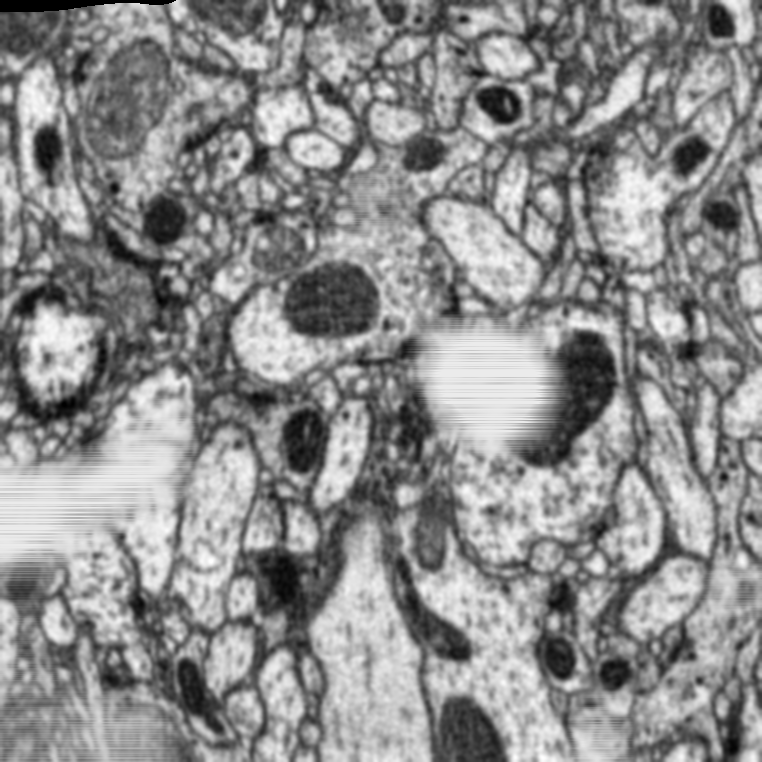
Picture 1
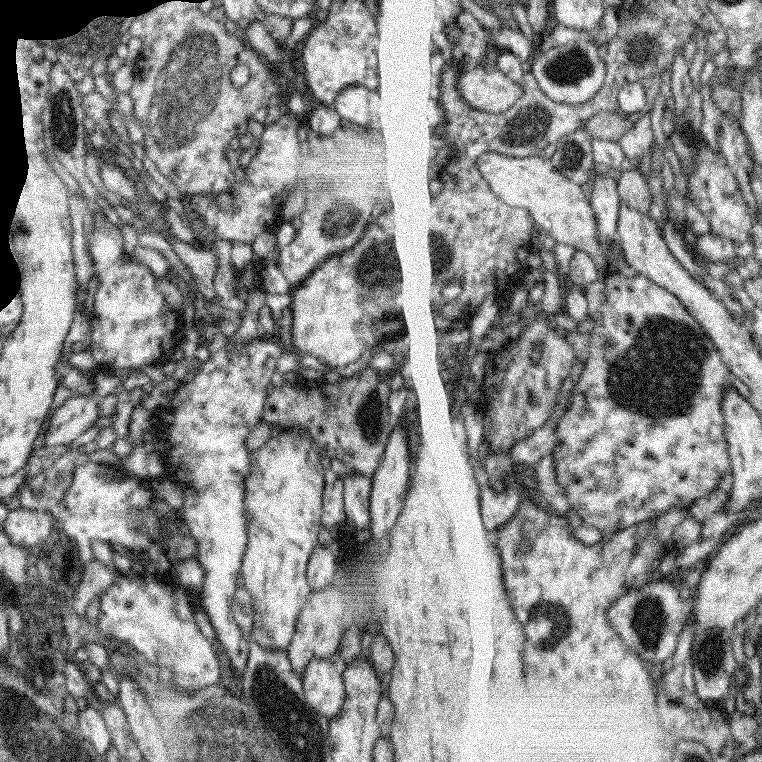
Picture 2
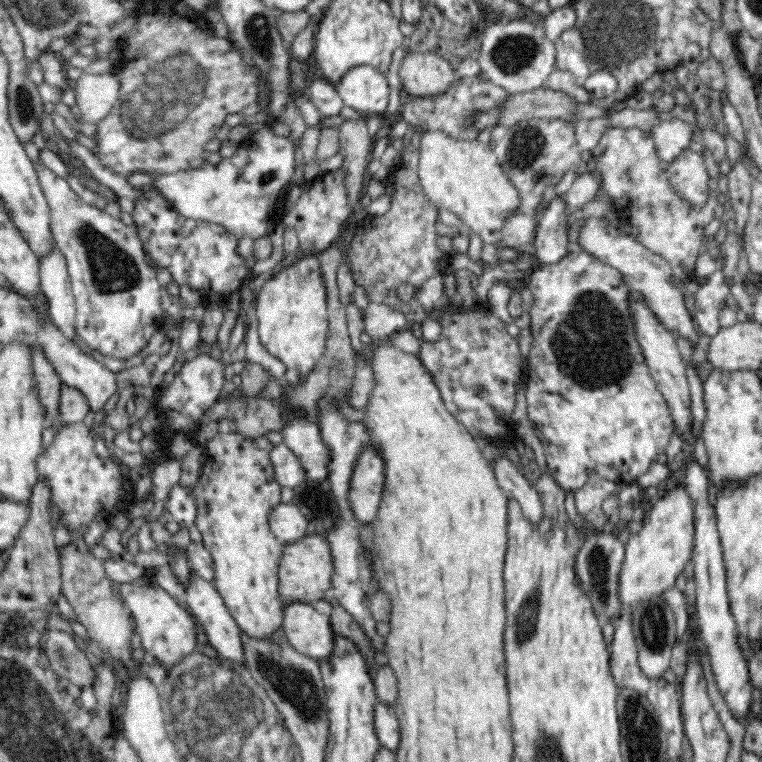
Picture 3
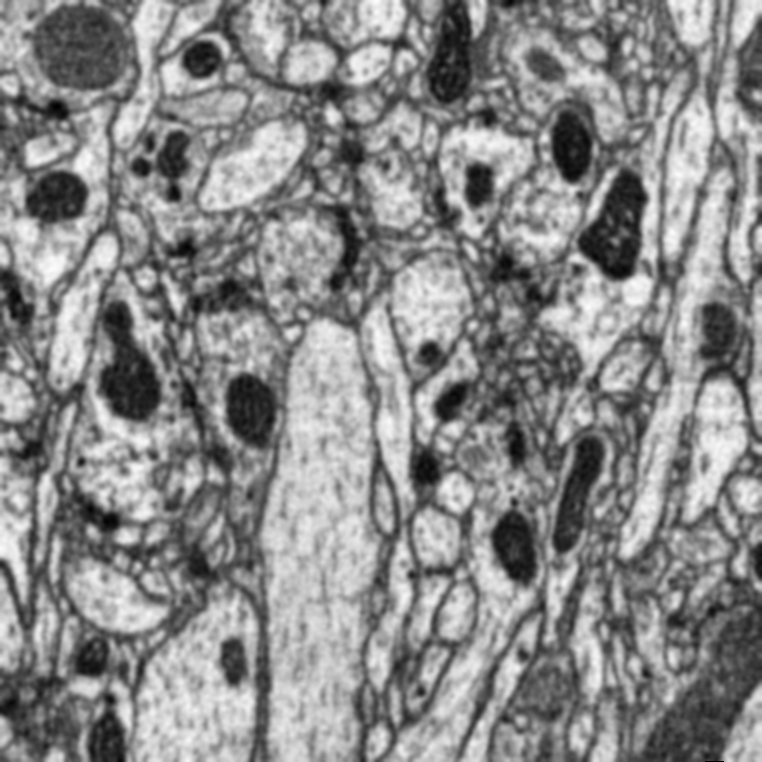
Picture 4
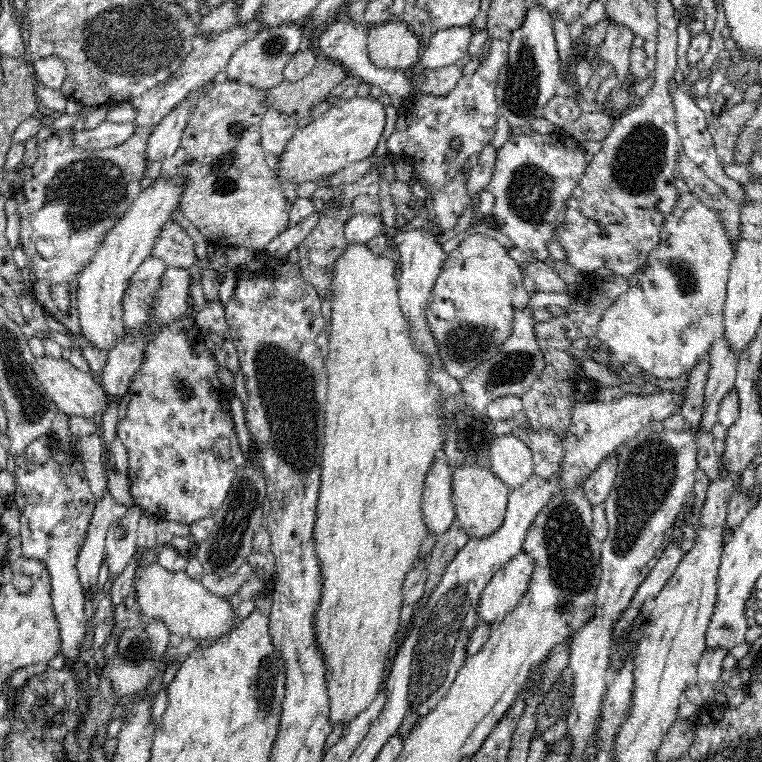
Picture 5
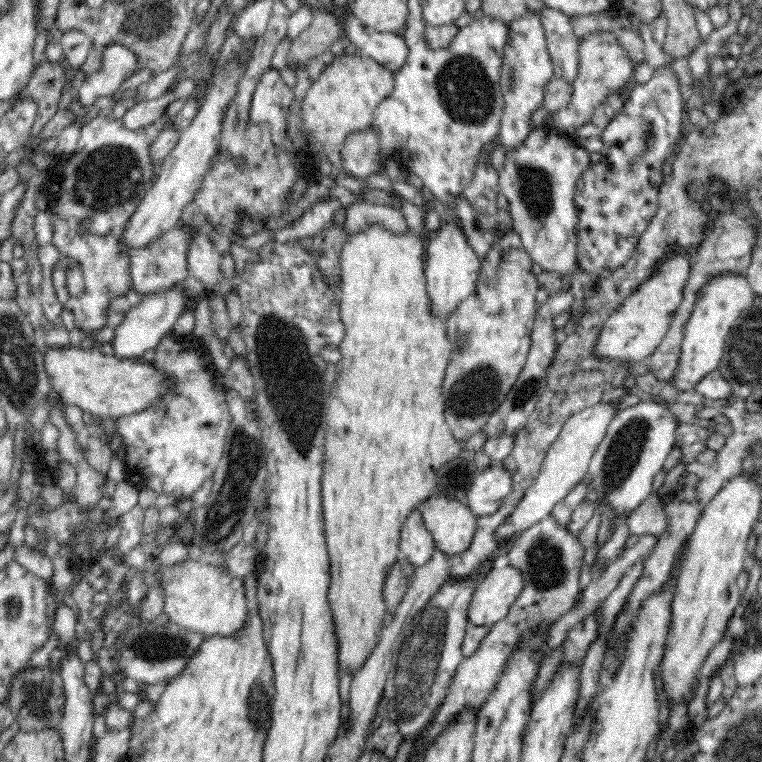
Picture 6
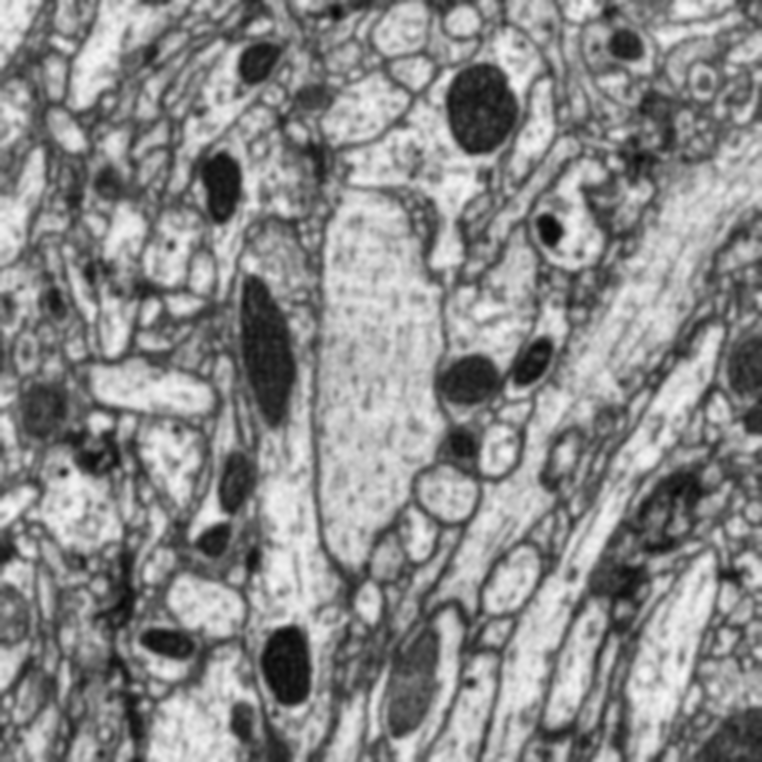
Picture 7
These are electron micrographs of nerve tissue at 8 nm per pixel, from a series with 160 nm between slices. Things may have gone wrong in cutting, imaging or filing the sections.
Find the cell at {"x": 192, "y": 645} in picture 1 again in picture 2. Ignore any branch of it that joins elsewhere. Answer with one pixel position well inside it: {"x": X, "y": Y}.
{"x": 303, "y": 737}

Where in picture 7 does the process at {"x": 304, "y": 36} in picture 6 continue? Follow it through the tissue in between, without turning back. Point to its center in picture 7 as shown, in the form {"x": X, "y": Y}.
{"x": 338, "y": 61}

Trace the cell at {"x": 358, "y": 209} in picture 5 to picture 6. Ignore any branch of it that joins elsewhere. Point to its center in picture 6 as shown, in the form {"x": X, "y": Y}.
{"x": 325, "y": 247}

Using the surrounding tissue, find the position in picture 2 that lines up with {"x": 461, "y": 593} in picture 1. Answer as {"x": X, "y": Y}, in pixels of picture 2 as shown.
{"x": 555, "y": 566}

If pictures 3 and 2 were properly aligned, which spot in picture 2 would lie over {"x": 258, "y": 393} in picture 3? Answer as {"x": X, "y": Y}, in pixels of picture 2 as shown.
{"x": 296, "y": 401}

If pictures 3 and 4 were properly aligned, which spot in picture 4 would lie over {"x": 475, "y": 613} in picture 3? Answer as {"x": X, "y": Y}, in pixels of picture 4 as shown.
{"x": 287, "y": 620}

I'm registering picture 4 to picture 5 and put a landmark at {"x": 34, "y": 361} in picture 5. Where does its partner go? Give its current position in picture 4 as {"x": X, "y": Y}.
{"x": 0, "y": 379}

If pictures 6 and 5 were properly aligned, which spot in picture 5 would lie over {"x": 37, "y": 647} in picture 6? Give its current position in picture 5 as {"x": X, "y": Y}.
{"x": 45, "y": 653}

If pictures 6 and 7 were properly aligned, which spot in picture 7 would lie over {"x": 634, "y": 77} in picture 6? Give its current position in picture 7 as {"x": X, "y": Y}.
{"x": 638, "y": 76}

